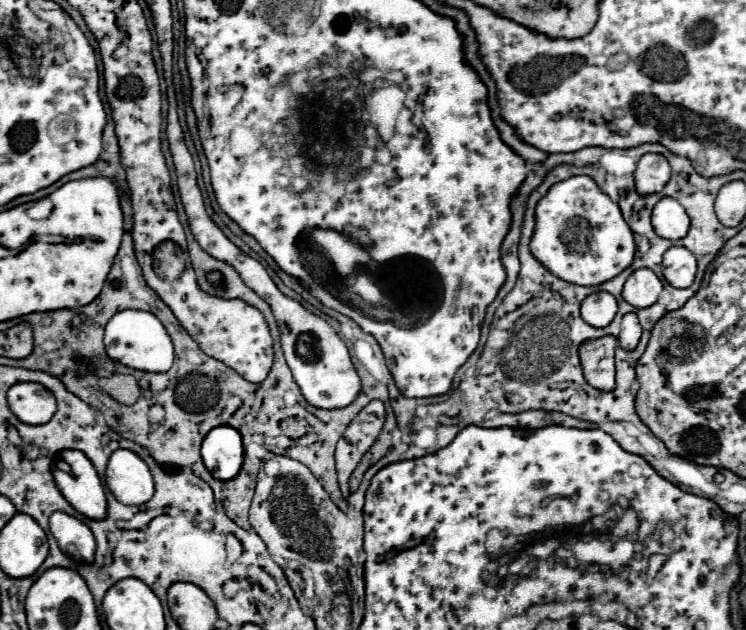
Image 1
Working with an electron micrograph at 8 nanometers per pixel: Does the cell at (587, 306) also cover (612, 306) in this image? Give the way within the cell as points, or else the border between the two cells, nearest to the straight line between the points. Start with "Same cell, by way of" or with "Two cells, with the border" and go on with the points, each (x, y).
Same cell, by way of (599, 309)

